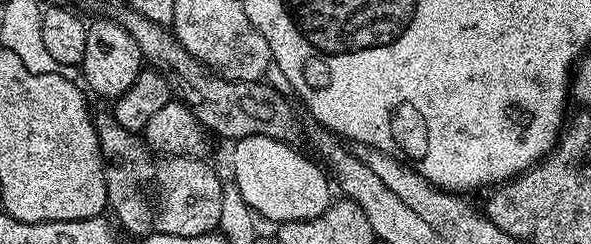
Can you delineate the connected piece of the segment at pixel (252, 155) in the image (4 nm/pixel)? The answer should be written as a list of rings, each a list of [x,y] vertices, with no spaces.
[[[252,136],[251,138],[243,138],[236,141],[232,145],[233,148],[233,176],[231,176],[232,183],[237,185],[239,194],[243,194],[243,202],[247,202],[247,206],[258,217],[261,216],[265,220],[273,220],[274,225],[286,224],[287,222],[303,222],[304,220],[310,220],[311,218],[319,218],[319,214],[323,214],[329,209],[331,203],[331,195],[329,196],[329,184],[331,188],[331,180],[327,175],[326,169],[322,167],[320,163],[315,164],[313,161],[308,160],[303,153],[300,152],[300,147],[292,144],[284,144],[281,140],[275,138],[267,138],[266,136]]]

